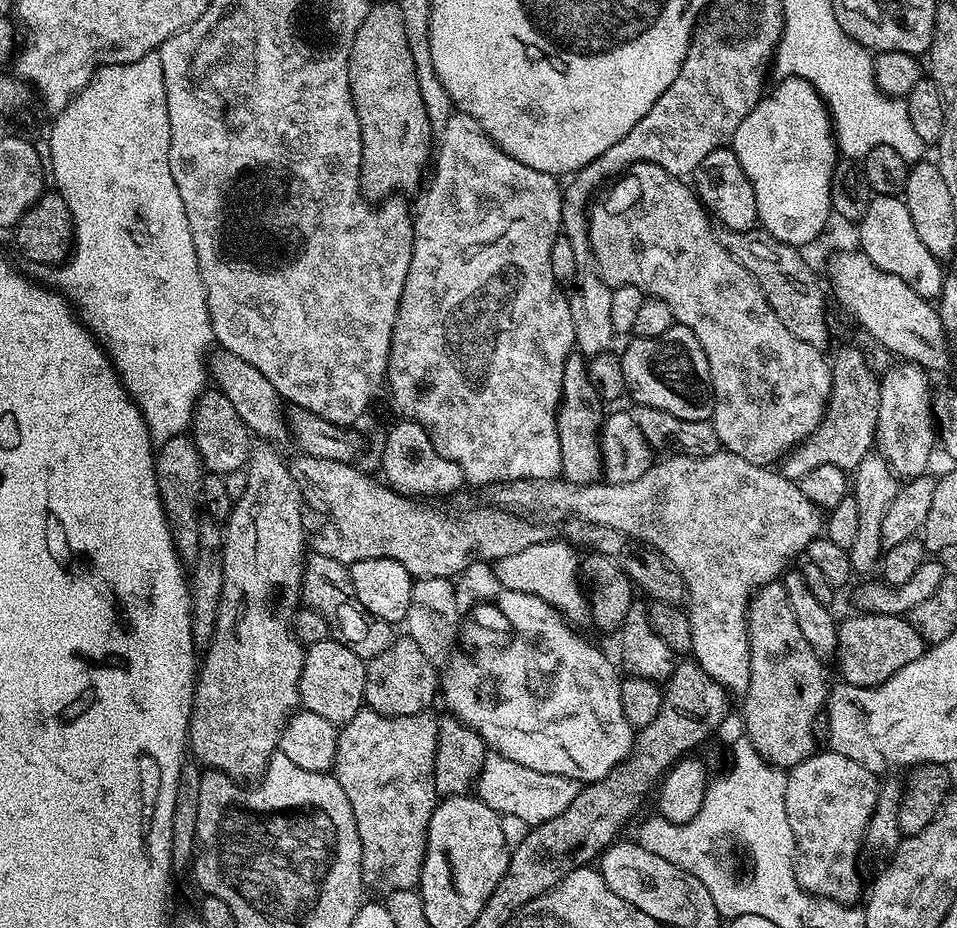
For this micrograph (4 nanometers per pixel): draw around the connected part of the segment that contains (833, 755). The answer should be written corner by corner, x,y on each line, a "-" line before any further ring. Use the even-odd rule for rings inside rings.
817,750
802,762
787,769
784,782
786,818
796,843
796,877
800,888
815,896
824,896
845,906
857,903
860,896
860,868
856,859
860,856
860,844
865,843
868,822
876,809
878,795
877,773
866,770
854,758
846,758
831,750

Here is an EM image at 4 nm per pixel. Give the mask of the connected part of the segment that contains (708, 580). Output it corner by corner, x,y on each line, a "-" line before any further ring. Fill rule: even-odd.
721,450
710,454
709,456
681,456
679,454
668,454
663,458
657,459
646,470
646,474
642,474
642,478
634,478
634,482
622,482
621,484
610,484
607,482
597,482
594,484
572,484
569,480
557,478
554,480
514,480
510,484
502,484
491,489
491,503
497,509
511,512
517,516
525,518
535,518
540,522
548,522
544,520
560,520
565,518
575,518
585,520
586,522
594,522
598,526
610,526
614,530
618,530
622,534
626,534
631,540
635,540
652,548
663,558
670,567
684,579
684,591
686,593
686,611
688,613
688,621
690,622
690,630
692,631
692,651
697,664
702,670
706,670
706,674
710,678
714,678
714,682
721,684
733,697
743,697
744,691
748,688
750,682
750,650
748,649
748,601
752,599
753,592
757,588
761,588
764,584
771,584
785,571
788,560
803,553
807,549
811,540
817,539
822,532
822,512
817,508
814,502
810,502
802,494
799,483
795,480
789,480
787,476
779,471
774,471
771,467
762,465
754,465
742,458
739,451

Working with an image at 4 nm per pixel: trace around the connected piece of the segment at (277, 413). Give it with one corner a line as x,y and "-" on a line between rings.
223,350
213,351
207,357
206,363
215,387
222,394
226,394
226,398
230,398
234,410
238,410
238,418
242,418
253,437
273,446
279,445
279,440
289,439
285,401
278,394
278,390
270,386
270,378
266,378
266,374
254,370
254,366
238,358
238,354

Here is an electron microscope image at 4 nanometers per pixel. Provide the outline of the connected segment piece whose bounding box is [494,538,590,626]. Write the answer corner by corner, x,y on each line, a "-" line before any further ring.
549,538
540,544
526,546
513,556
507,556
495,561
494,571
500,580
501,589
510,592
525,592
528,596
542,598
552,608
555,608
569,624
581,626
588,624
590,620
590,605
587,601
585,591
582,589
581,579
578,573
582,568
581,557
577,549
567,539

